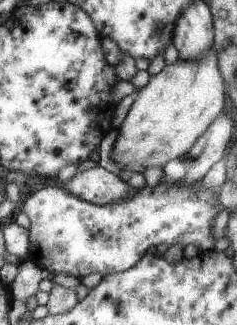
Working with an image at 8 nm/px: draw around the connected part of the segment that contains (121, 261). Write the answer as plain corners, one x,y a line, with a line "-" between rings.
164,177
160,183
150,189
147,185
134,190
129,200
122,200
117,204
99,206
70,193
58,185
56,181
48,182
42,189
36,189
26,199
19,211
28,215
31,221
29,237
30,249
27,251
27,259
33,261
39,268
59,274
67,273
72,277
82,280
90,273
100,272
102,275
118,273
133,267
146,255
146,250
152,245
162,243
169,247
174,244
182,244
183,247
194,243
200,251
214,249
215,239
212,237
212,225
220,207
219,188
202,188
202,180
194,183
186,181
165,182

